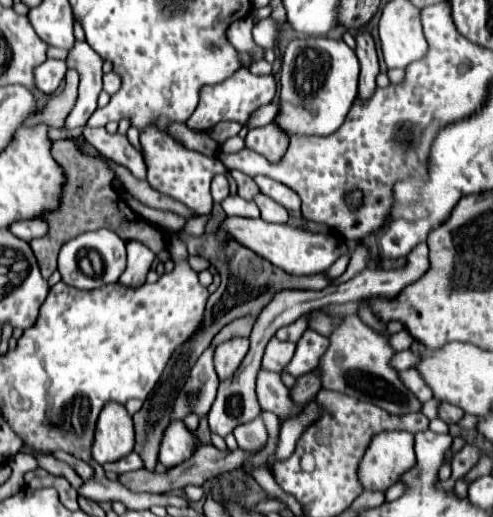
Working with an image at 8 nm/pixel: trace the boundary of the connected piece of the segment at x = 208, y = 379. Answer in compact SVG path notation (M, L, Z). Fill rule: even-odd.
M210 346L208 350L202 352L202 356L198 358L198 362L194 364L190 378L186 380L182 392L178 394L176 402L174 402L174 412L172 412L172 420L184 418L190 412L196 412L200 418L204 414L208 414L214 398L216 398L216 390L218 390L218 374L214 370L214 346Z

